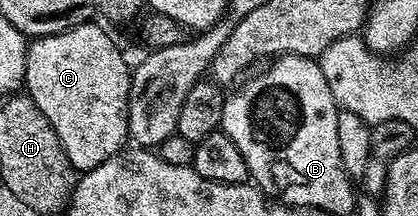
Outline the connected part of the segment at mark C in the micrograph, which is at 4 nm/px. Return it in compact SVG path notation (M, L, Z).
M96 21L84 22L70 30L58 34L48 34L42 38L32 39L25 51L24 89L35 100L39 112L47 116L51 128L67 152L67 160L78 172L99 168L111 156L121 153L129 138L129 79L130 63L125 63L119 47L104 30L104 25L96 26Z

